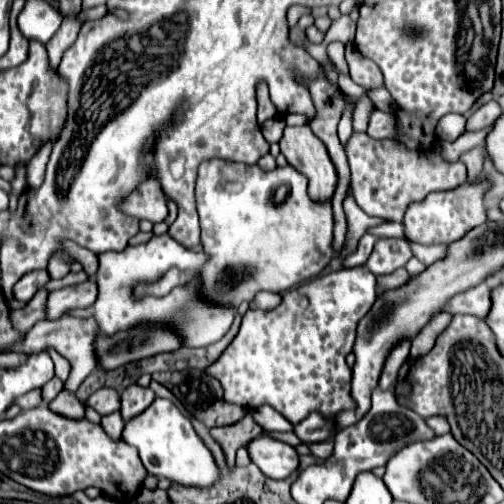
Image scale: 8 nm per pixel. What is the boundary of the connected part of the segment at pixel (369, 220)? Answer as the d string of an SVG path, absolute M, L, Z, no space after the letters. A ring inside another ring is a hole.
M347 192L347 198L343 202L343 208L345 208L345 216L347 216L347 234L345 234L345 242L343 242L343 254L349 256L355 252L357 248L357 242L361 240L361 236L371 228L371 226L377 226L377 224L383 224L383 220L375 218L375 216L367 216L357 204L355 200L351 198L351 194Z

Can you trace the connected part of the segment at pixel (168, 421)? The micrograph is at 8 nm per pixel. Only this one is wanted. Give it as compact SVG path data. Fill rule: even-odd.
M165 398L153 400L153 404L145 412L141 412L141 416L135 416L133 420L125 422L121 438L129 446L139 450L141 462L149 474L157 474L161 478L169 478L171 482L179 482L185 486L201 488L211 486L219 480L219 470L213 462L209 448L195 434L191 422L177 410L177 406L173 406L173 402Z

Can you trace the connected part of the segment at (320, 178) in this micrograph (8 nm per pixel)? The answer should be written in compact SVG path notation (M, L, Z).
M285 126L279 144L287 162L309 178L309 196L313 200L333 196L337 186L335 166L309 126Z

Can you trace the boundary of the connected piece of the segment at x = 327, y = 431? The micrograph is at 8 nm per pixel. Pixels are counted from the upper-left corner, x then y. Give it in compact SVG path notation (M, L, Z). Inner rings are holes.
M313 412L295 426L295 434L301 442L313 444L327 440L331 436L331 428L333 428L333 420L325 420L321 414Z

